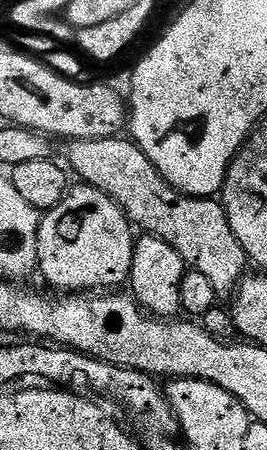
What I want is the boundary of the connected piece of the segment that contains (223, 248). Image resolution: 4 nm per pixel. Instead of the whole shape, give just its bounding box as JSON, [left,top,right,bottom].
[67,138,250,296]

